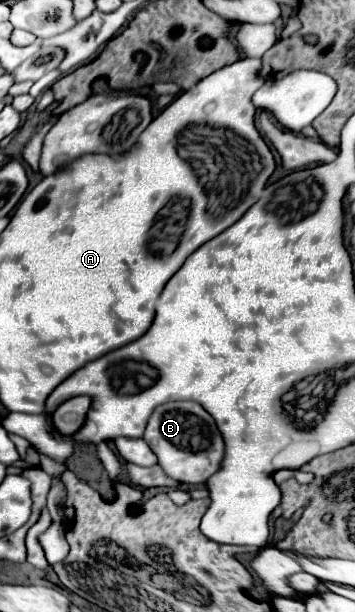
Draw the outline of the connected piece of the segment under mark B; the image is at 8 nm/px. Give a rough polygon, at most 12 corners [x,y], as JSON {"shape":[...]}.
{"shape":[[165,402],[143,440],[167,476],[203,484],[223,460],[197,402]]}

